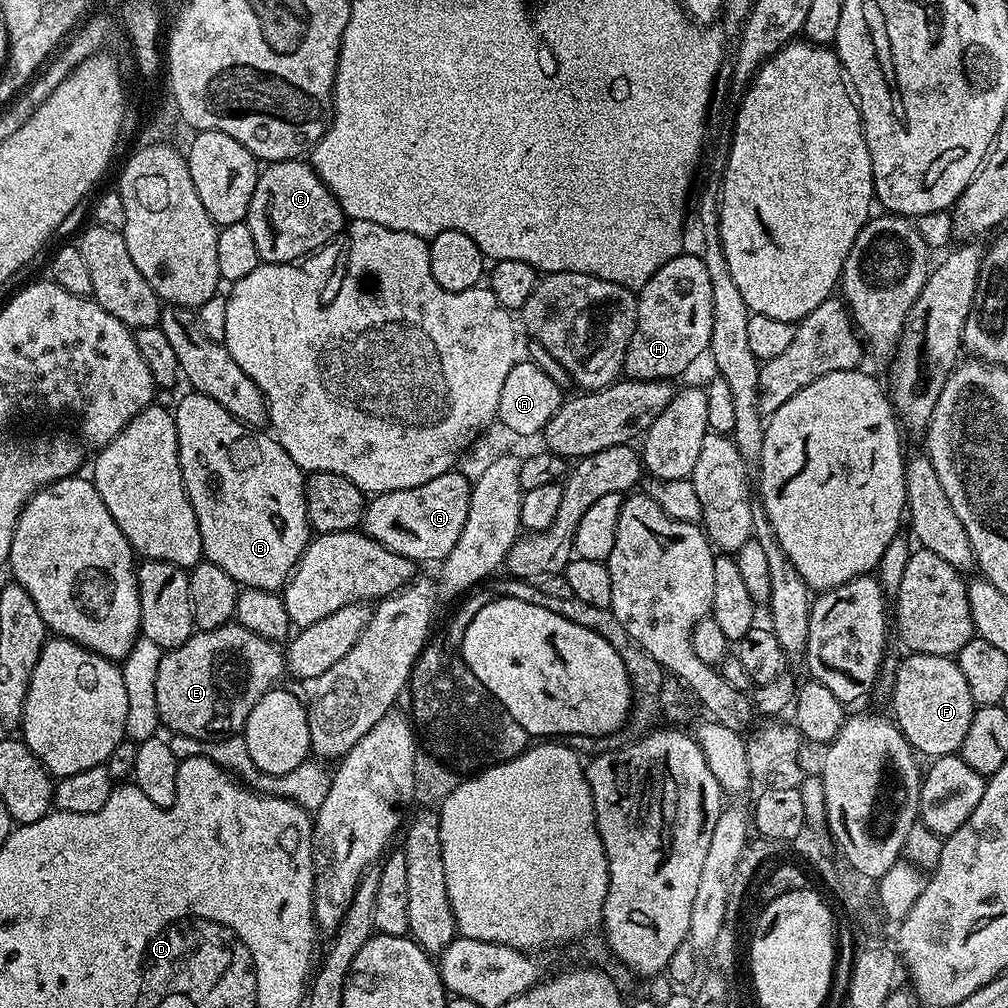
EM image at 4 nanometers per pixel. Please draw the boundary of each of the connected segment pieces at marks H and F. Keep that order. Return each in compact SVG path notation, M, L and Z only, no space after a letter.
M678 255L673 260L667 260L659 270L651 276L638 290L636 297L636 305L638 306L638 318L636 319L636 329L630 338L630 346L626 350L626 358L624 359L625 377L634 380L667 380L669 382L675 381L675 376L680 376L696 359L701 355L702 357L707 353L708 343L710 342L710 330L714 330L714 290L710 288L710 273L706 270L706 265L693 256Z
M914 652L905 657L896 665L896 681L890 697L896 725L921 757L957 755L978 707L970 698L966 677L951 656Z

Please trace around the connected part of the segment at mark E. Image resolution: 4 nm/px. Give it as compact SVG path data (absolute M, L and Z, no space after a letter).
M235 622L205 632L193 631L182 646L167 649L159 663L155 700L158 702L161 725L165 729L168 727L169 733L189 736L201 742L243 733L246 718L250 718L250 710L258 698L277 687L283 676L286 676L286 652L277 641L262 638Z

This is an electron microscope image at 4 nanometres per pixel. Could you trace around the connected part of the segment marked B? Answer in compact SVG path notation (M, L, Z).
M189 391L187 395L177 402L176 408L174 407L176 433L178 434L178 454L180 455L180 469L184 479L184 489L189 502L194 506L194 514L198 518L198 530L202 534L204 556L212 564L222 566L222 570L226 570L226 574L230 574L230 578L234 578L237 585L245 588L261 588L267 592L276 592L283 589L310 539L308 515L306 514L306 494L304 493L305 473L300 471L299 466L294 462L294 458L290 458L290 454L286 454L286 450L282 450L280 443L267 431L250 428L247 424L238 422L230 413L222 410L222 406L218 406L218 402L214 402L214 398L203 396L201 392Z

